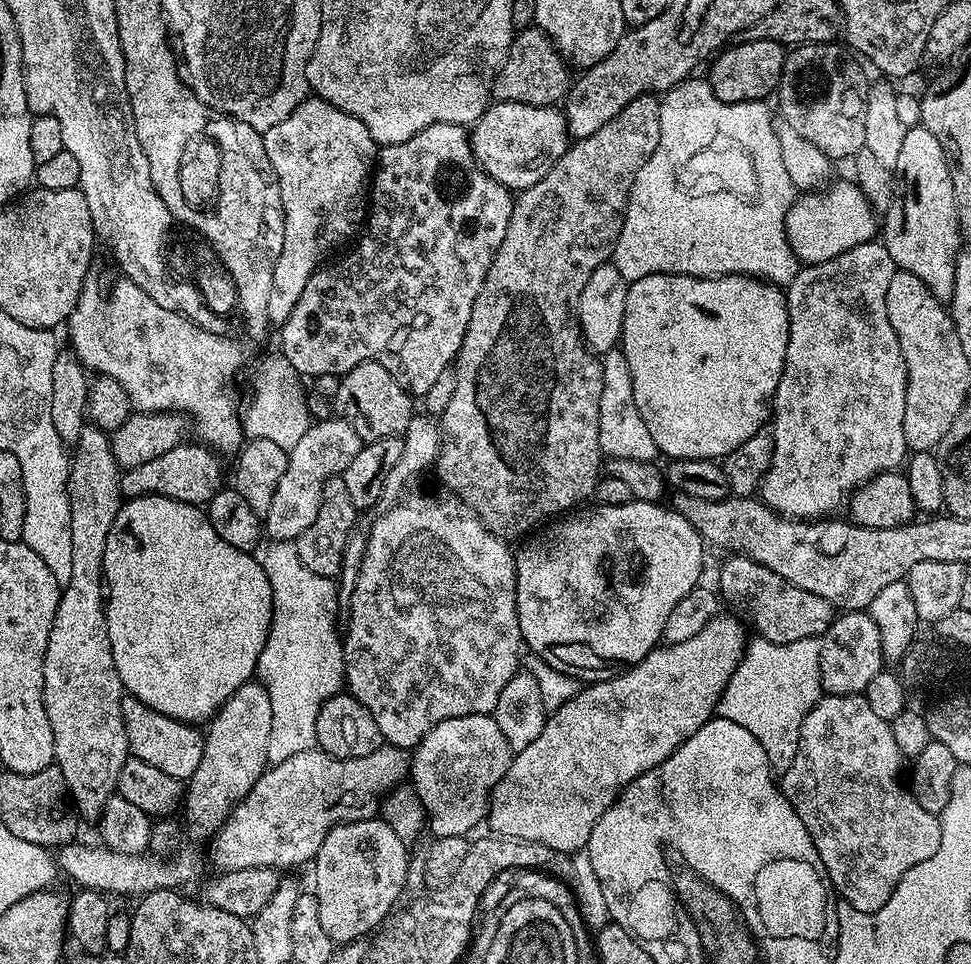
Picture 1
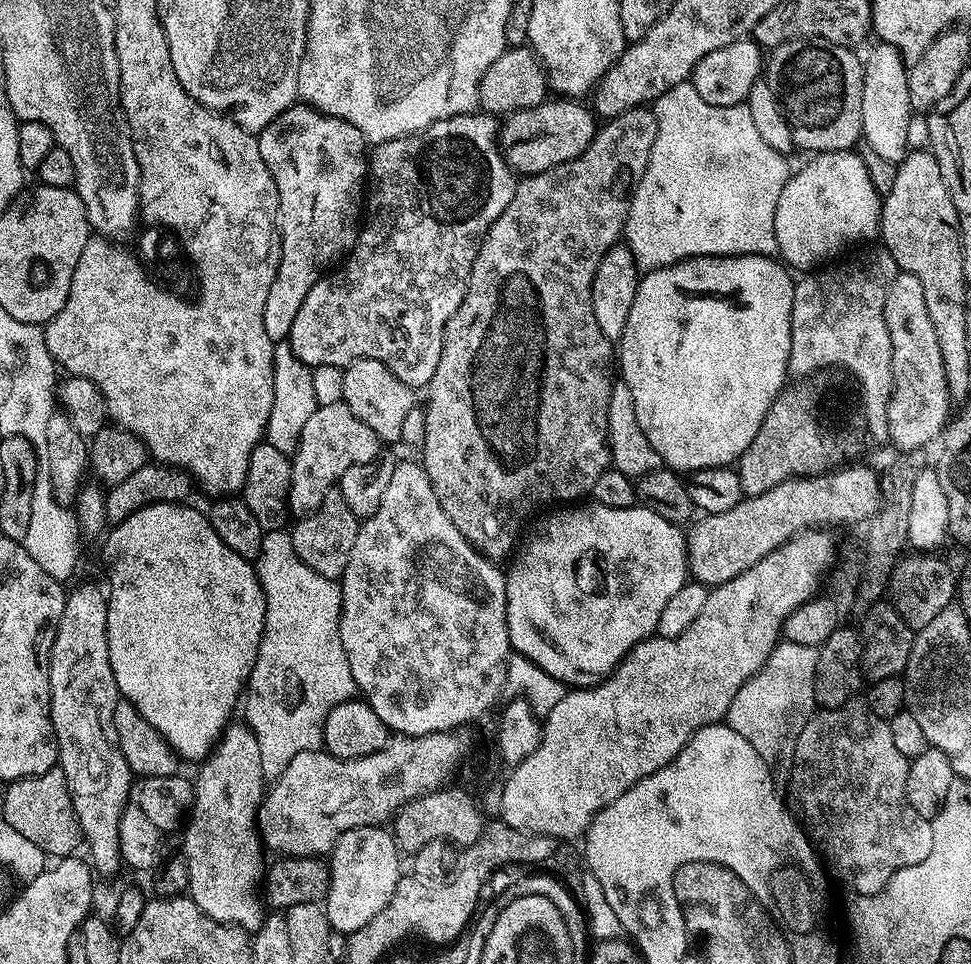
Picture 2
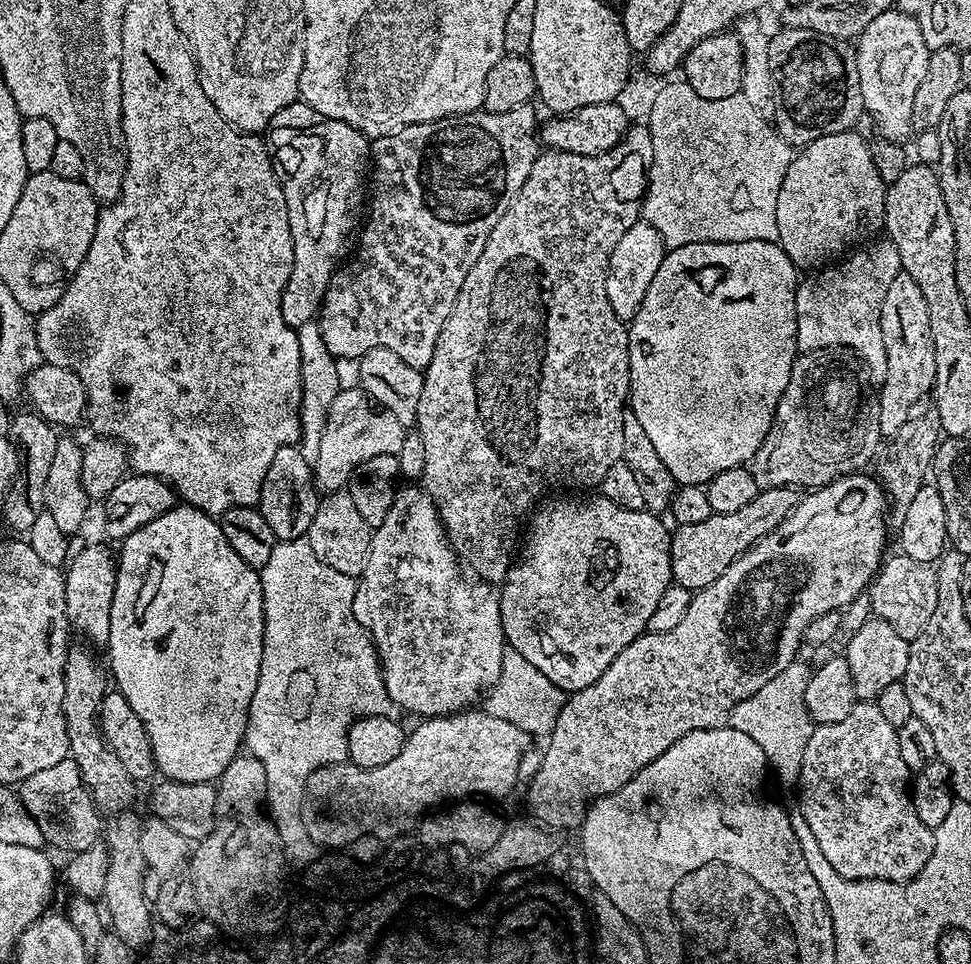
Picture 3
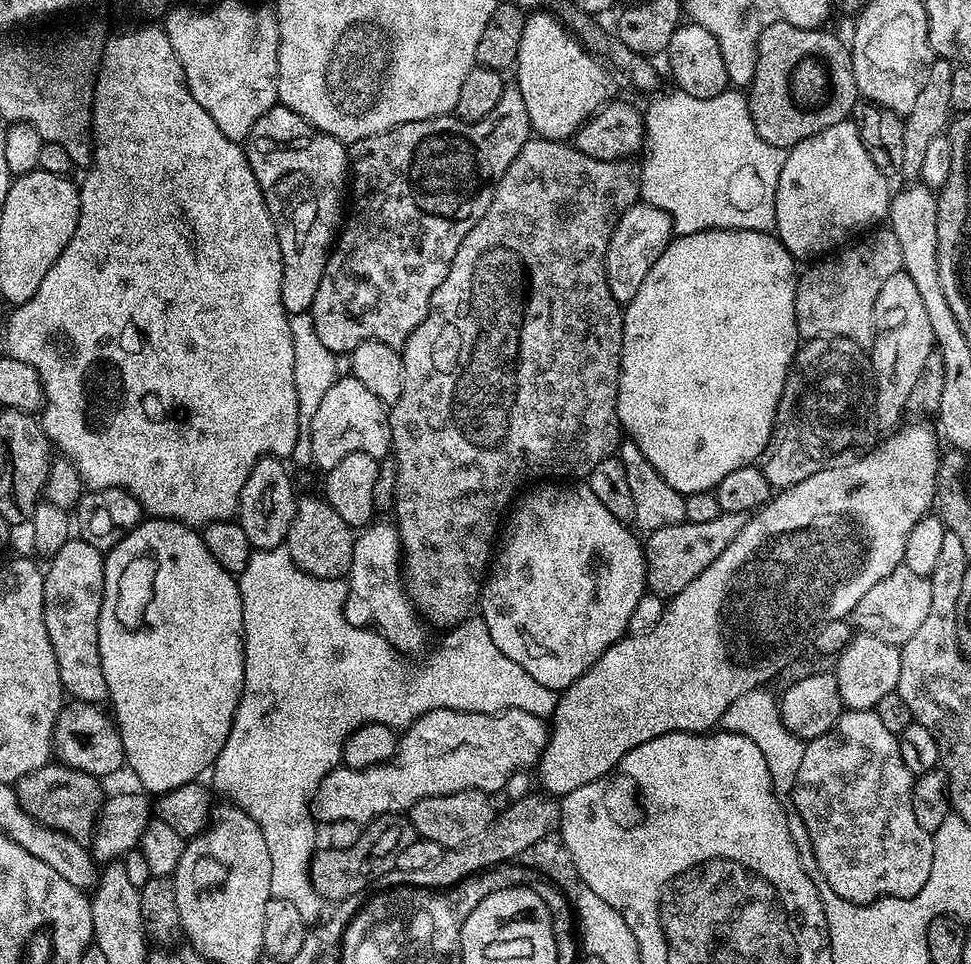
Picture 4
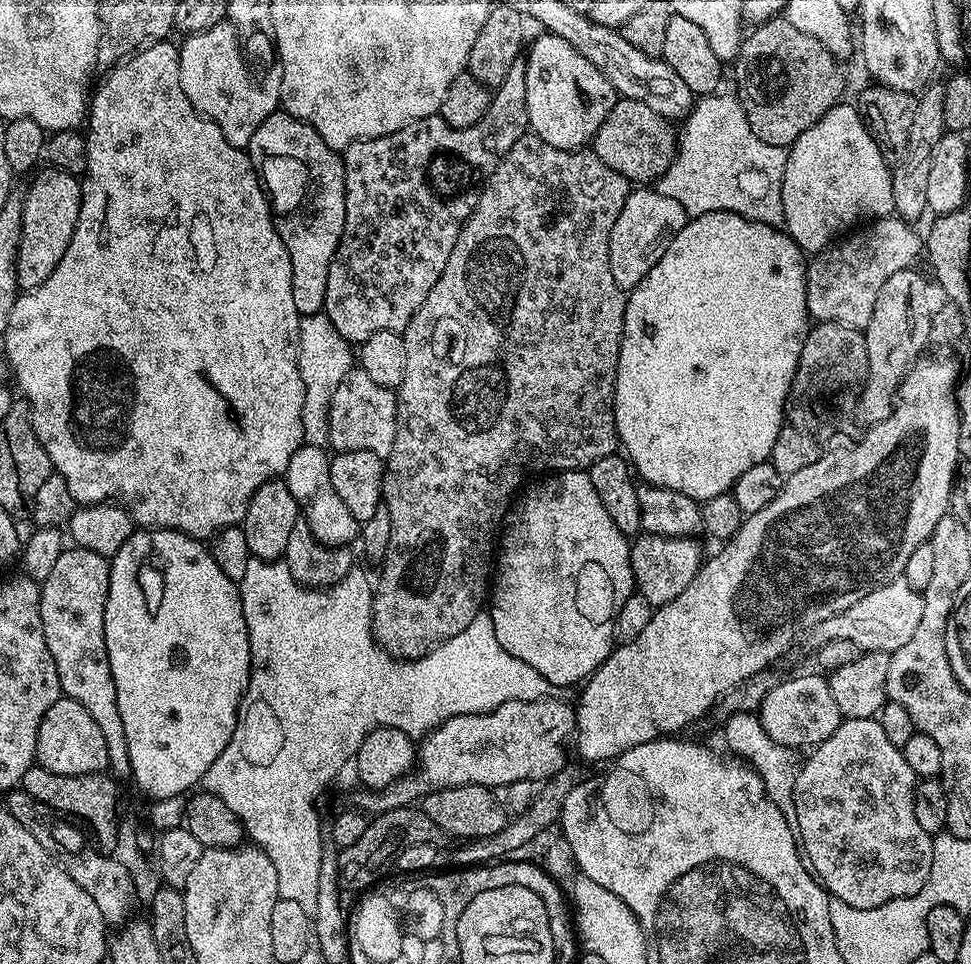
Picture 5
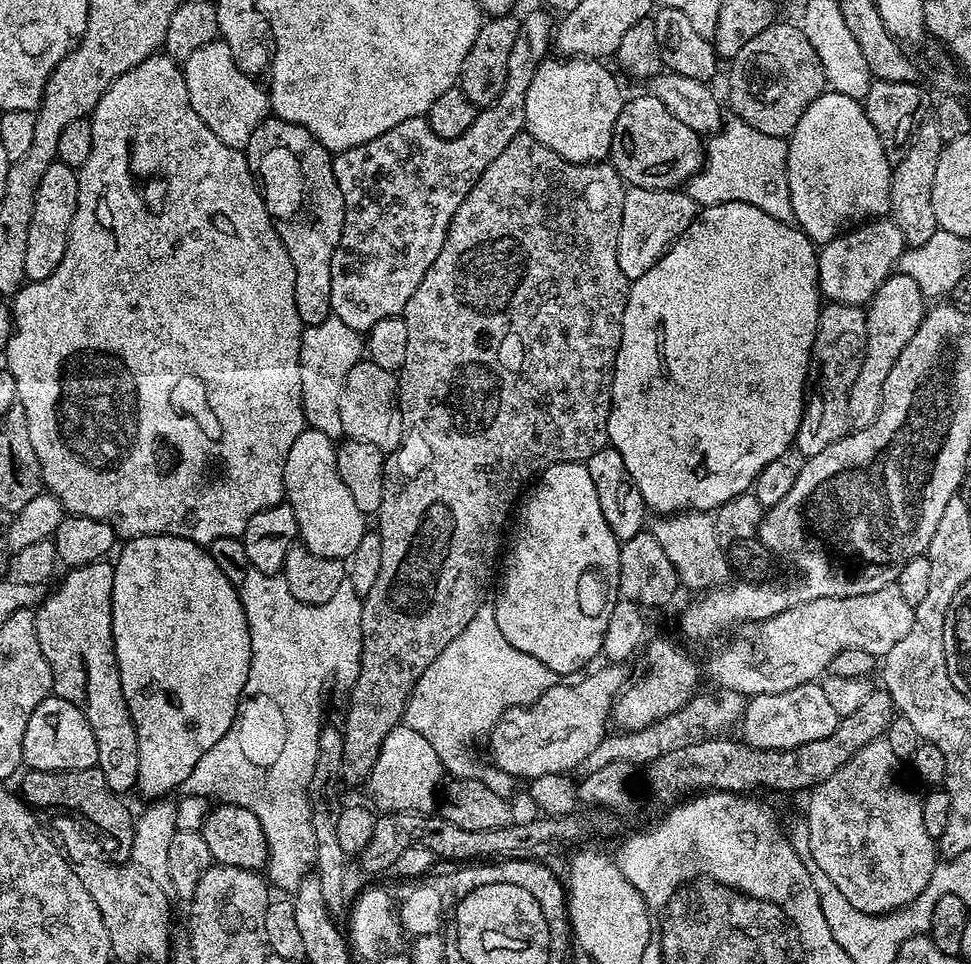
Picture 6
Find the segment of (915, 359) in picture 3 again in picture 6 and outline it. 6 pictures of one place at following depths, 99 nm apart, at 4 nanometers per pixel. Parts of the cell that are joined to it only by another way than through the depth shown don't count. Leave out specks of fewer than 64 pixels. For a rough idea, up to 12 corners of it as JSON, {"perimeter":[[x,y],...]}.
{"perimeter":[[896,272],[866,305],[866,350],[848,422],[878,418],[882,386],[926,298]]}

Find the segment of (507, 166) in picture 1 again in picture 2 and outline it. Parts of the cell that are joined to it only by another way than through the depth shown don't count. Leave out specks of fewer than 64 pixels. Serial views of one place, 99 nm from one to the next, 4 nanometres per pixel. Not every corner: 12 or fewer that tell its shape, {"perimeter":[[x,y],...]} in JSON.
{"perimeter":[[572,98],[510,112],[500,153],[525,177],[578,158],[596,137]]}

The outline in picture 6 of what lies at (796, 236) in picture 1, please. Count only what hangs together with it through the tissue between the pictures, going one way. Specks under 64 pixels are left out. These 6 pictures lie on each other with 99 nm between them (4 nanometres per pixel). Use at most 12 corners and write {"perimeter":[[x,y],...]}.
{"perimeter":[[825,90],[787,142],[792,218],[823,246],[889,215],[861,101]]}

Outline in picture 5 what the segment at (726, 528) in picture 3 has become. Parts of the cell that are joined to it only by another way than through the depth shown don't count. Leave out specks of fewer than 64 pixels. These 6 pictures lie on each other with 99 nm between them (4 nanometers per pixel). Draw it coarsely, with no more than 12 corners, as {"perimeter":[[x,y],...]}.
{"perimeter":[[691,536],[631,541],[635,591],[661,608],[706,559]]}

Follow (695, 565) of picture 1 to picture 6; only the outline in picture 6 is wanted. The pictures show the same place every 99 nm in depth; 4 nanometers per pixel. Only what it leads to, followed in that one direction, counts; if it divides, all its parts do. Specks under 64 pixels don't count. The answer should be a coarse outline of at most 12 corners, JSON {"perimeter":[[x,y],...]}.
{"perimeter":[[588,467],[514,516],[502,638],[557,677],[602,653],[621,541]]}

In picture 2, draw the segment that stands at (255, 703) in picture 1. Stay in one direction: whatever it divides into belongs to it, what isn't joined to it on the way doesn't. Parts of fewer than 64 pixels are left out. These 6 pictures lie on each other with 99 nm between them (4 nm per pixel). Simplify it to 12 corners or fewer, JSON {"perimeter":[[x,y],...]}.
{"perimeter":[[229,723],[199,765],[188,880],[262,872],[258,738]]}

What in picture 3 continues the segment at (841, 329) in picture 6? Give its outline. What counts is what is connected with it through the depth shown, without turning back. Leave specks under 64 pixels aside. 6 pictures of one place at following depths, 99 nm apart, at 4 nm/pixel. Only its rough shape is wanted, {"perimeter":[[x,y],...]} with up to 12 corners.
{"perimeter":[[800,352],[750,461],[811,490],[873,463],[878,400],[855,352]]}

